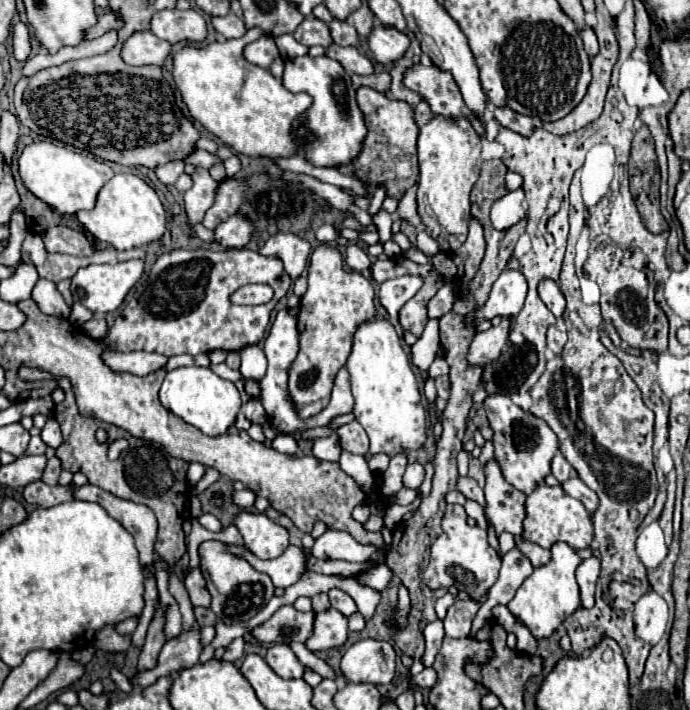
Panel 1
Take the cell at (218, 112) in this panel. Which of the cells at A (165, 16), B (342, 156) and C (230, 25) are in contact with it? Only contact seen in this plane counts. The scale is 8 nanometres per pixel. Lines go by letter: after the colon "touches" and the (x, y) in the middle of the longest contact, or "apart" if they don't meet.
A: touches (195, 43)
B: touches (299, 92)
C: touches (235, 38)

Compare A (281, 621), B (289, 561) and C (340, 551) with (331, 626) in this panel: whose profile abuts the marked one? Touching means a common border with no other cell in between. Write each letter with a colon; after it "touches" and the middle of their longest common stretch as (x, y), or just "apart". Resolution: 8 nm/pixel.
A: touches (312, 628)
B: apart
C: apart

